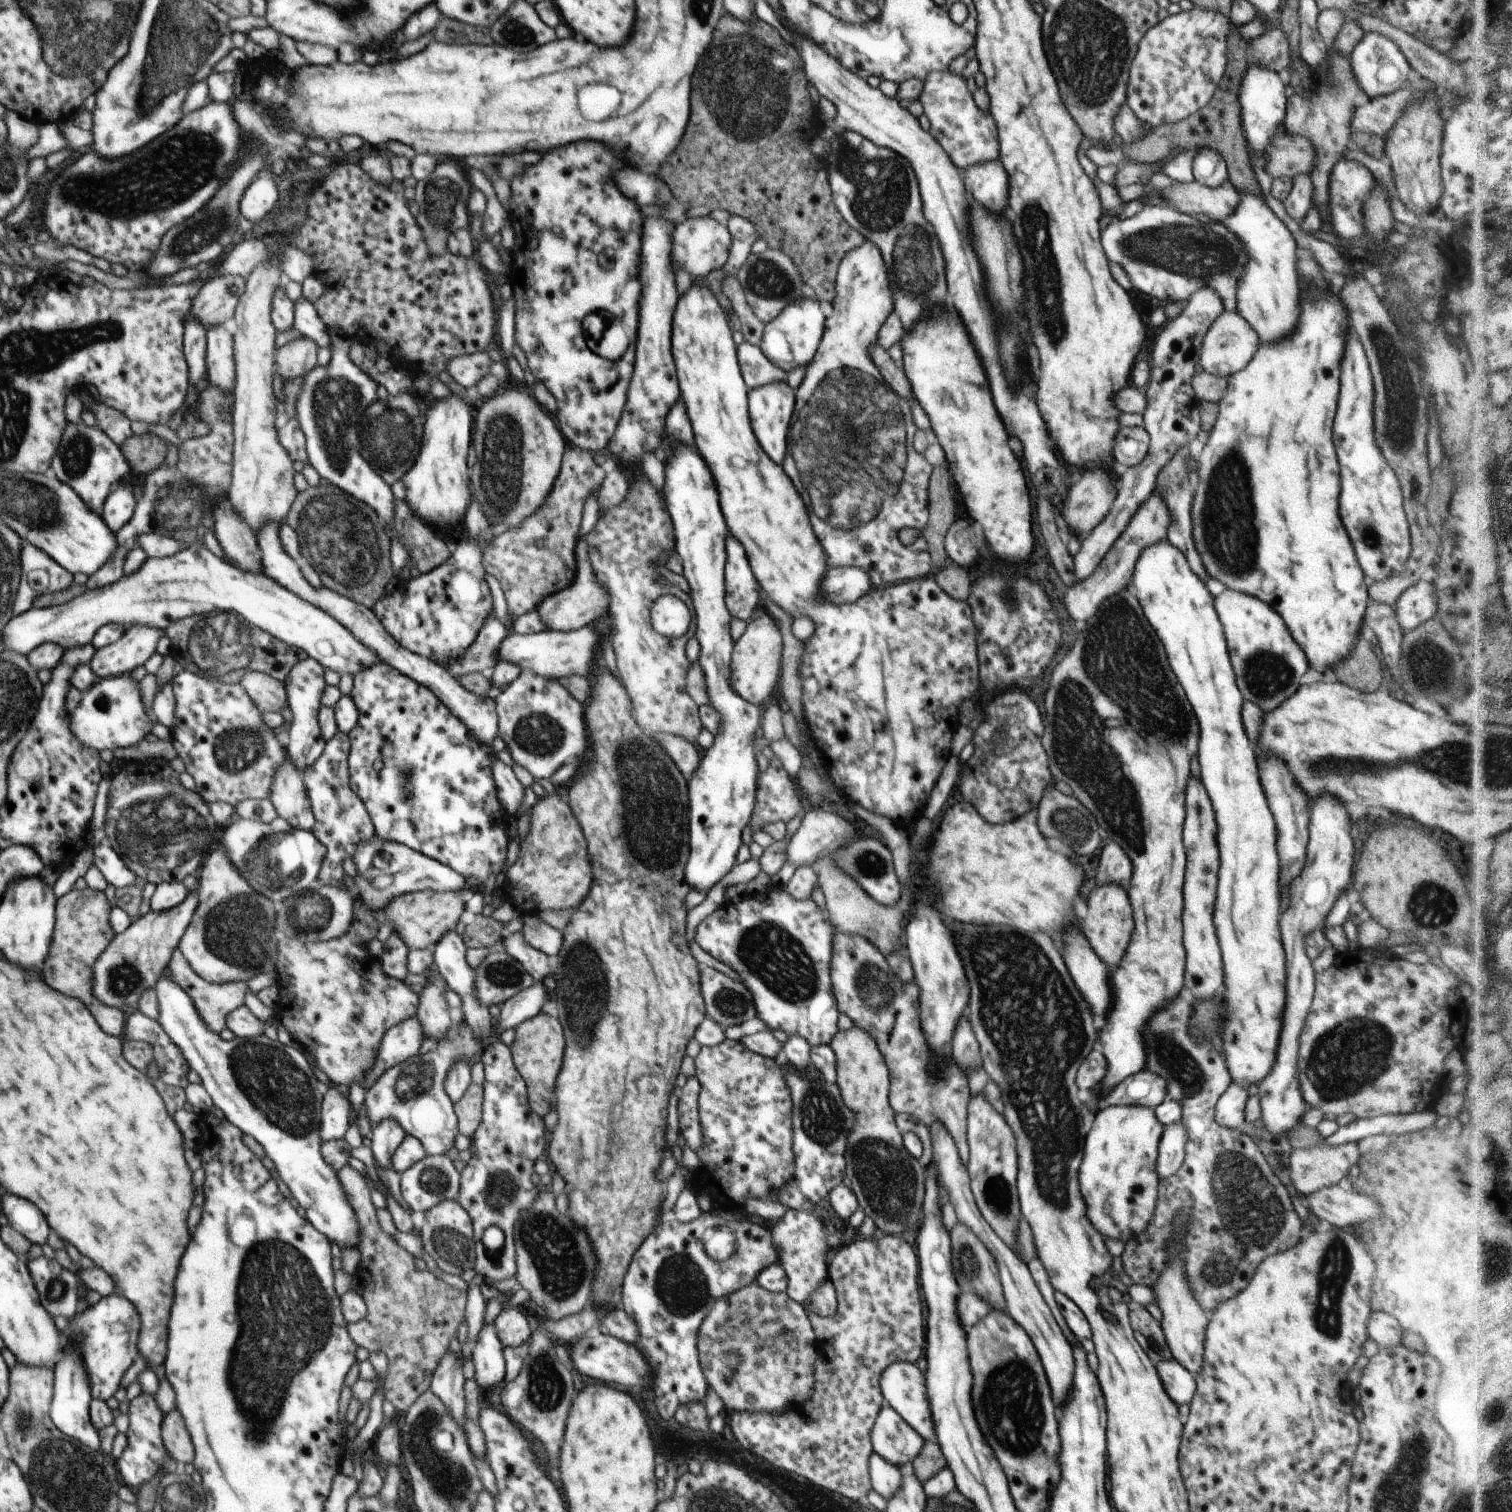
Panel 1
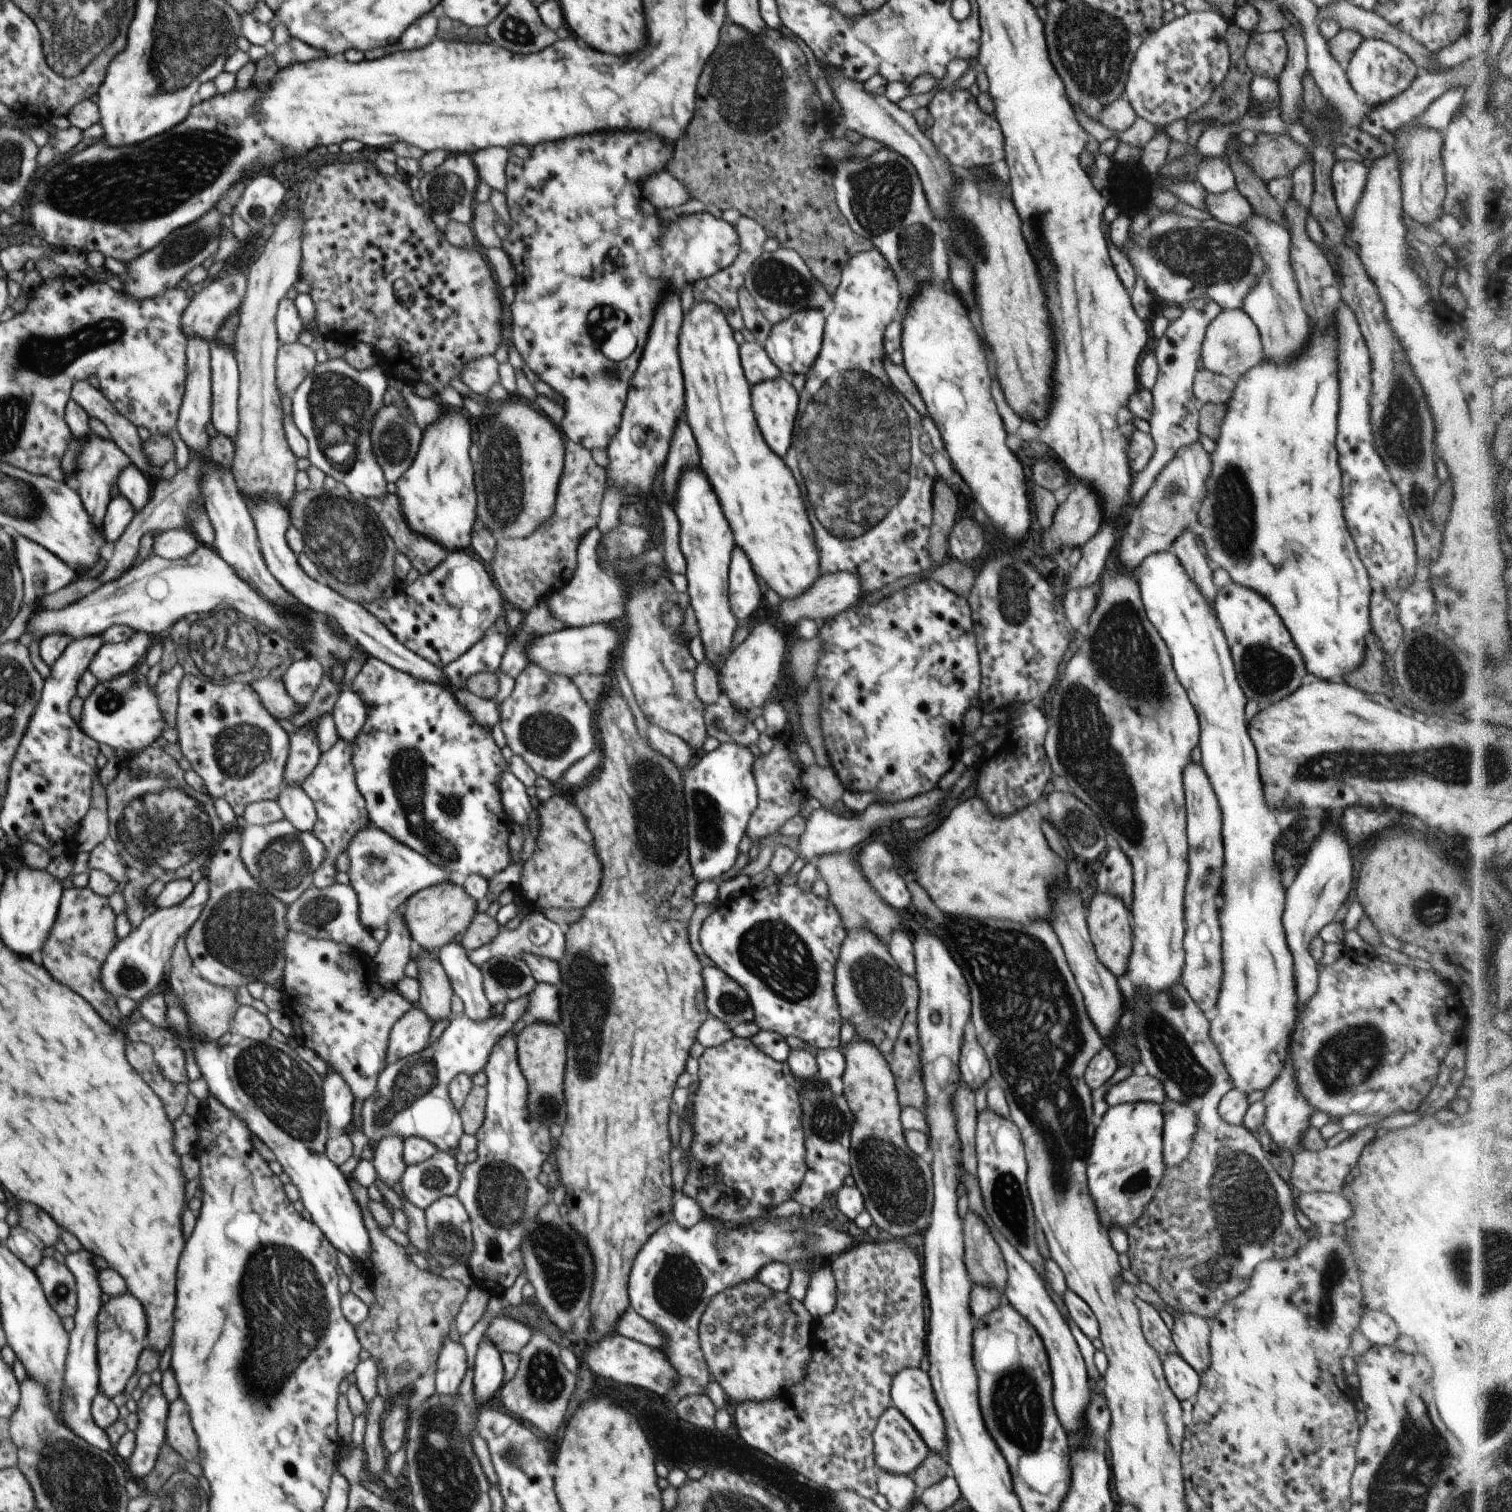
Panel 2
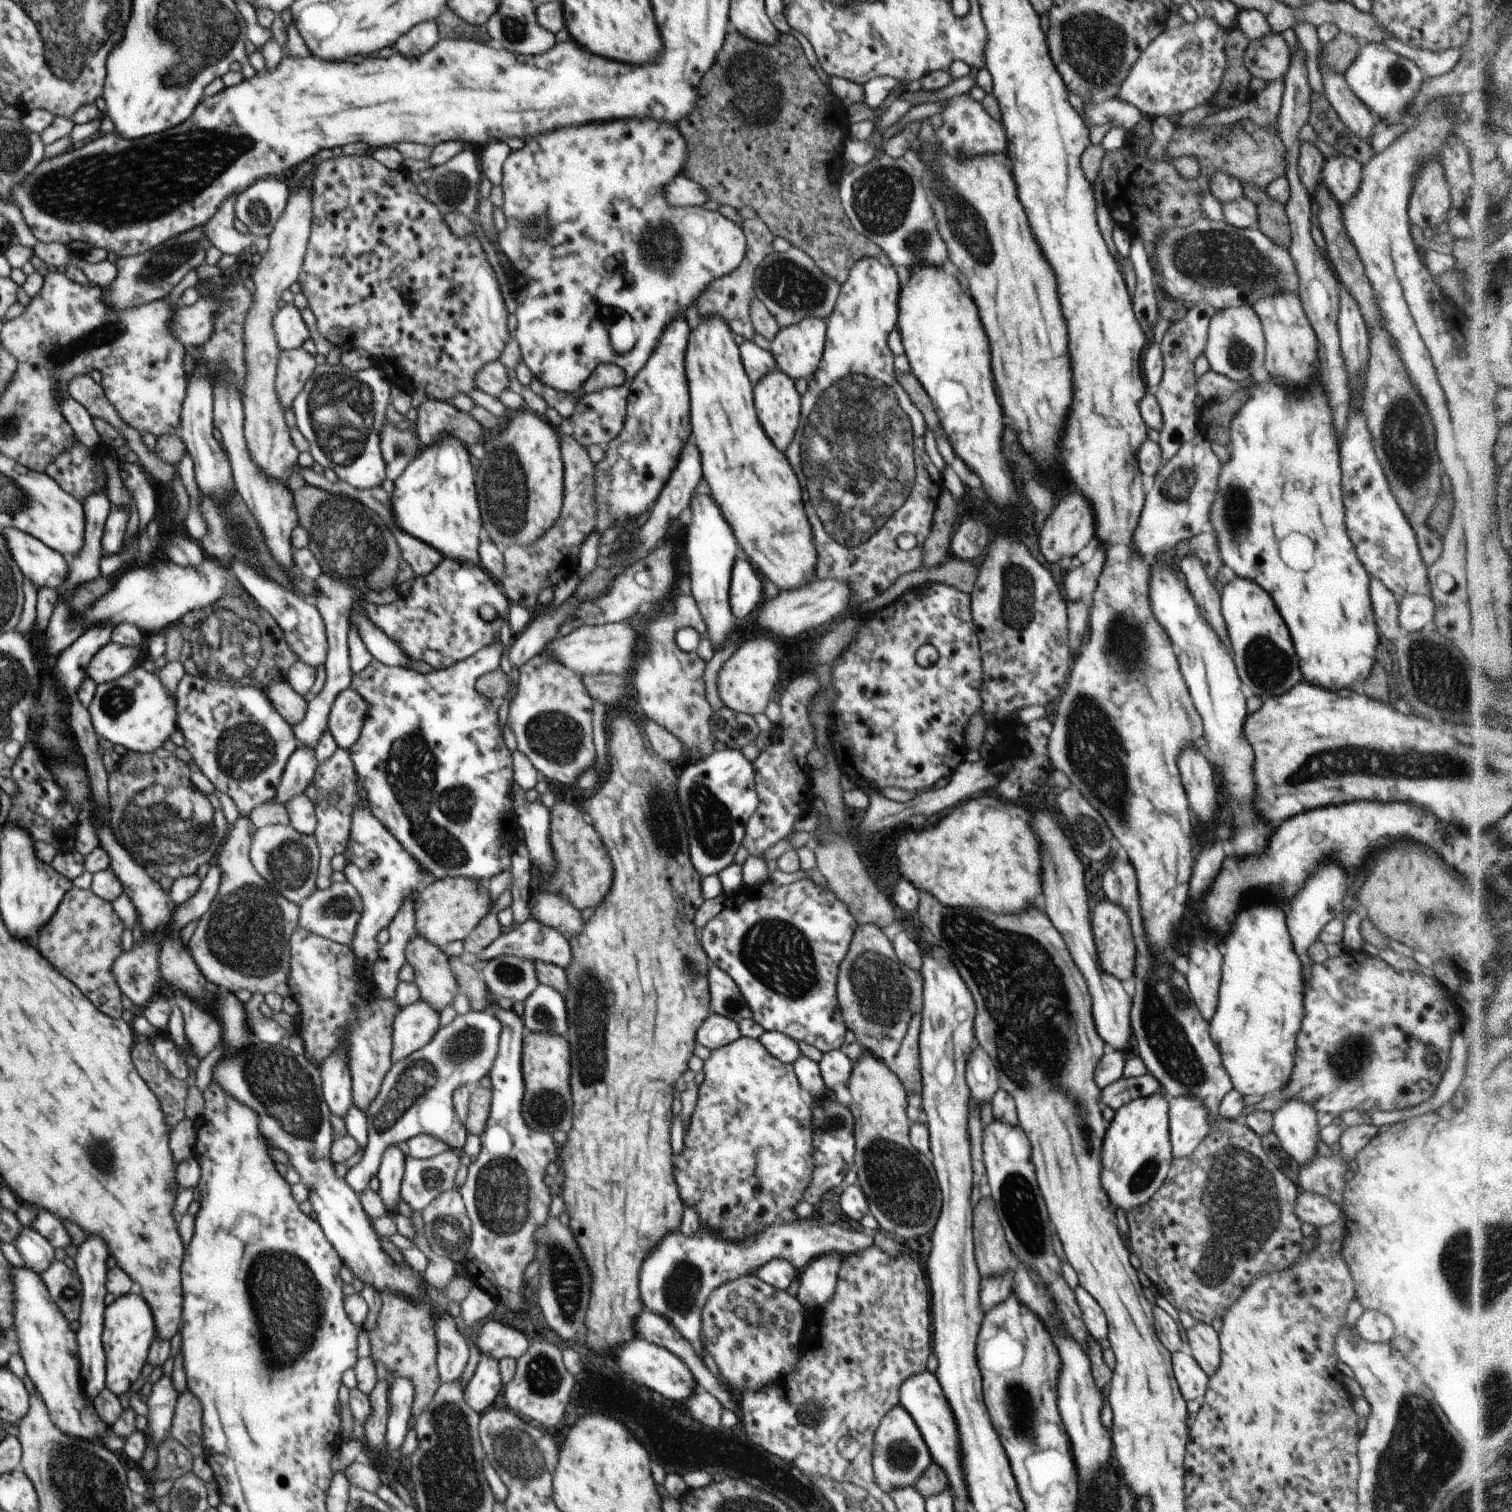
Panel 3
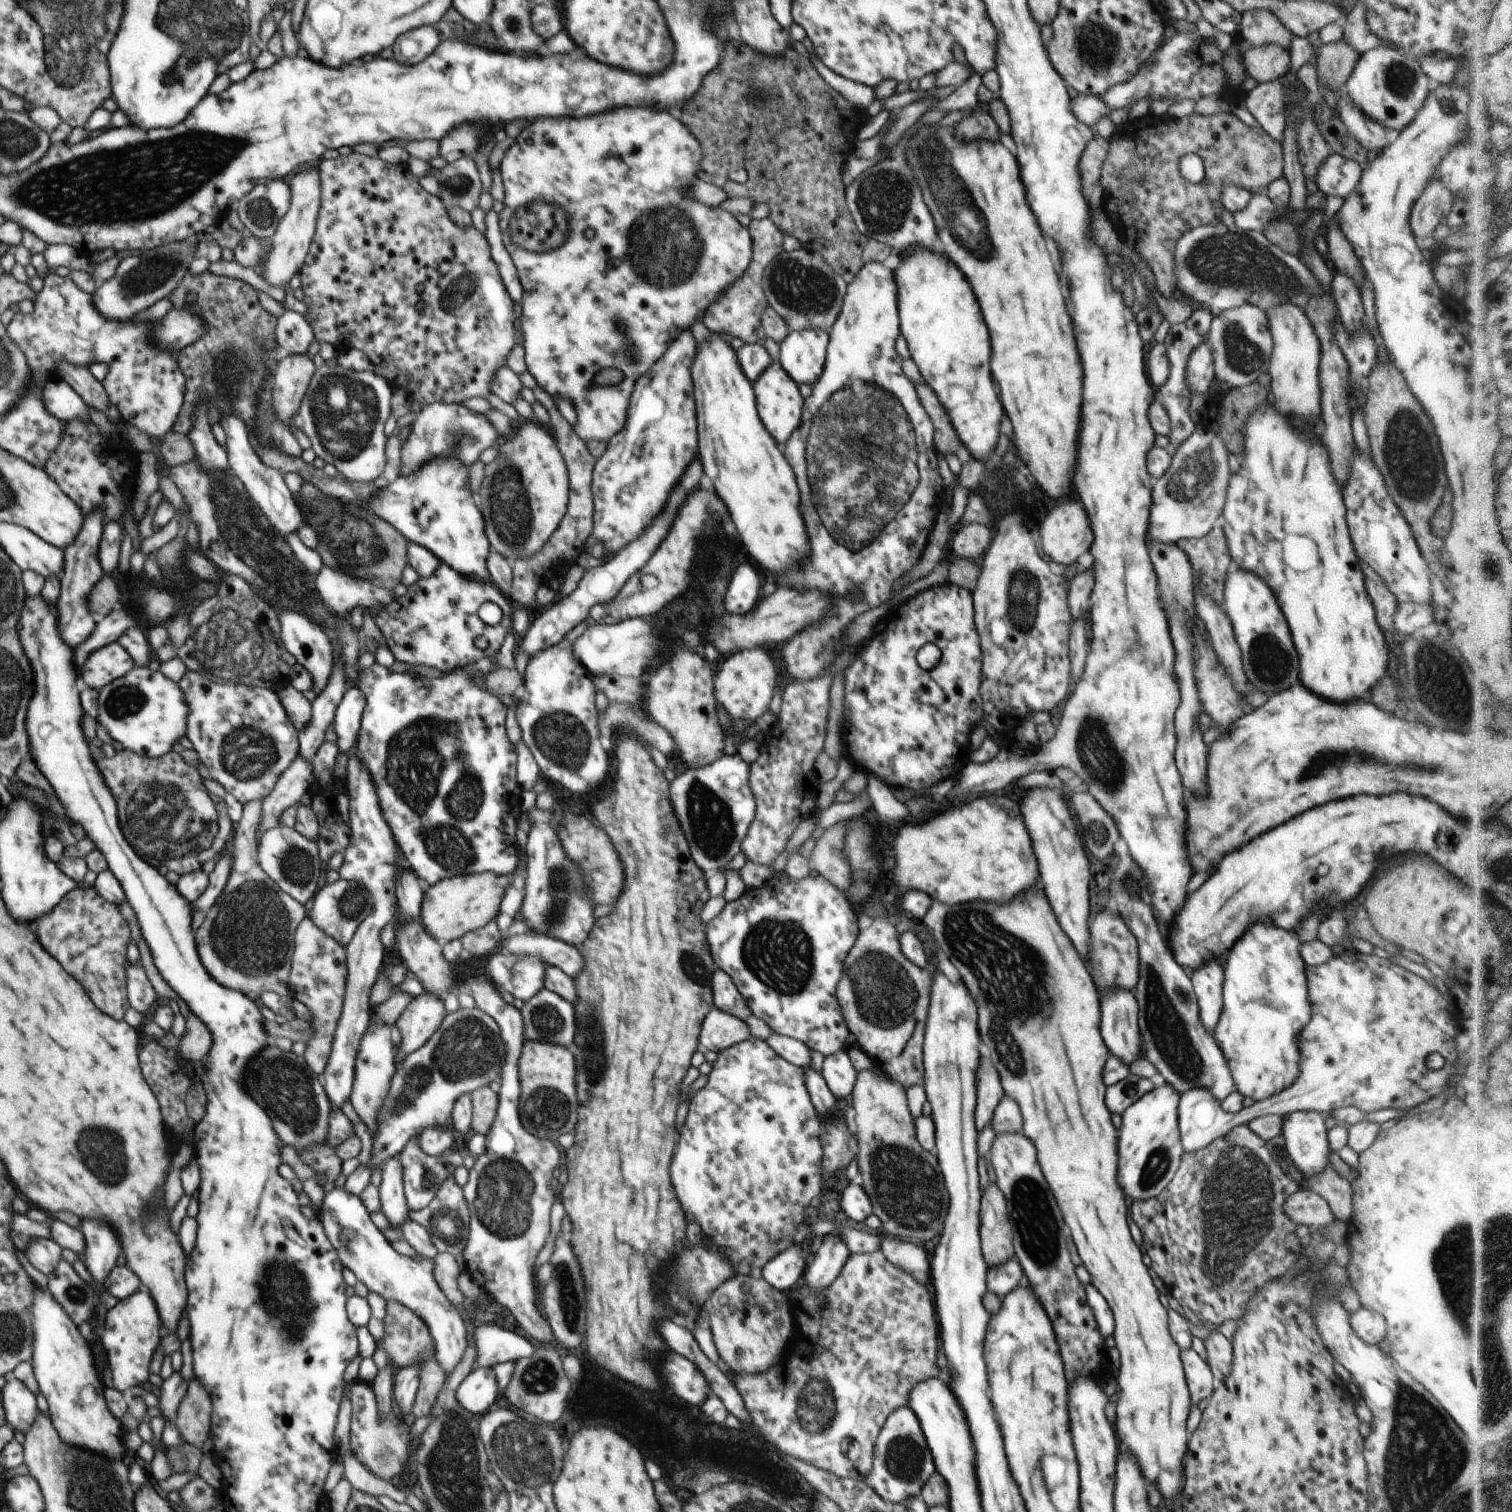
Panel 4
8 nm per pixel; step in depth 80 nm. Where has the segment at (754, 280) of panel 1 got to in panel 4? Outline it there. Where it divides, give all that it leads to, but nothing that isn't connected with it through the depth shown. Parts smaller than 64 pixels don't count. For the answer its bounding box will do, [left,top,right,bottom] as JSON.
[763,248,848,332]

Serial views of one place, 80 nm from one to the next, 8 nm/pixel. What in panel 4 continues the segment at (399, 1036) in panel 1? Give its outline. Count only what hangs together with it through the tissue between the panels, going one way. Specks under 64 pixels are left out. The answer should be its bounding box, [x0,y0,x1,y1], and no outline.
[395,991,446,1063]

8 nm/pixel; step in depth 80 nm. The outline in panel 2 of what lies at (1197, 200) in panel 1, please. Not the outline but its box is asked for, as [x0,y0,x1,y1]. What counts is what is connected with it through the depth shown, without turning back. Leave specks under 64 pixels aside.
[1206,188,1253,227]

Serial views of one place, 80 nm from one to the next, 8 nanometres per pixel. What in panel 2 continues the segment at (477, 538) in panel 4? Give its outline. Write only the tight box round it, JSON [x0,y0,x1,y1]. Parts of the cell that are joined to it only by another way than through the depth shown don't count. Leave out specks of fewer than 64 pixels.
[395,408,477,552]

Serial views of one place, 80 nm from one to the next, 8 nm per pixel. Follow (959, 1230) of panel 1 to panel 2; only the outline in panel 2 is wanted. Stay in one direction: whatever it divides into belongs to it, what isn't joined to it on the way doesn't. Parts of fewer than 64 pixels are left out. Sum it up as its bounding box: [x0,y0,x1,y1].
[962,1211,1008,1290]

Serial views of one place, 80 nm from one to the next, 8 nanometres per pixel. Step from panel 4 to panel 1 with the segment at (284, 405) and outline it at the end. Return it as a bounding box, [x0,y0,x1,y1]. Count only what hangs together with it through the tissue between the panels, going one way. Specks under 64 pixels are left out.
[275,338,319,381]

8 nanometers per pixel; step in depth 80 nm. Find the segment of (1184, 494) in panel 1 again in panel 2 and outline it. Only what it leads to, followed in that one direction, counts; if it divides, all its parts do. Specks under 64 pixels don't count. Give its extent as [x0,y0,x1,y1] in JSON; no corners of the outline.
[1171,529,1219,614]

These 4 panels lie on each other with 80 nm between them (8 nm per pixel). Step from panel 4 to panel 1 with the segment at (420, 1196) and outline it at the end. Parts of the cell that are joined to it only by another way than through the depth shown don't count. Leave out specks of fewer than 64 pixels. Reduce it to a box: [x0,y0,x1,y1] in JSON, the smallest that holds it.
[401,1154,461,1212]

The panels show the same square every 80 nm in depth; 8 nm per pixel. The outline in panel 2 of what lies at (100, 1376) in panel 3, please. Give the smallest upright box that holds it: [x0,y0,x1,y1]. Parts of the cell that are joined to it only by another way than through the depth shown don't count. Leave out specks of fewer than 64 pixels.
[61,1250,114,1451]

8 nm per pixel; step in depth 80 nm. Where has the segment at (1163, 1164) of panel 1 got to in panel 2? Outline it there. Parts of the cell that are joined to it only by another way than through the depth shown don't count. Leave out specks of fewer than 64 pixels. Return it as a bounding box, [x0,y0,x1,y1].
[1162,1099,1197,1167]

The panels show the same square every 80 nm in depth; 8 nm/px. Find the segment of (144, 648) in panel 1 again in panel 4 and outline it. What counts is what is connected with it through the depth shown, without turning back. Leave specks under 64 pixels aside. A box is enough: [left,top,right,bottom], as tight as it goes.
[81,641,134,689]

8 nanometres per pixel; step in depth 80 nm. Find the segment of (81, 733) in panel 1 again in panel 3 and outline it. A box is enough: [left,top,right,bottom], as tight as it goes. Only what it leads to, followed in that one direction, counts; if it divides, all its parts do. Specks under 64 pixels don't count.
[88,664,180,755]

